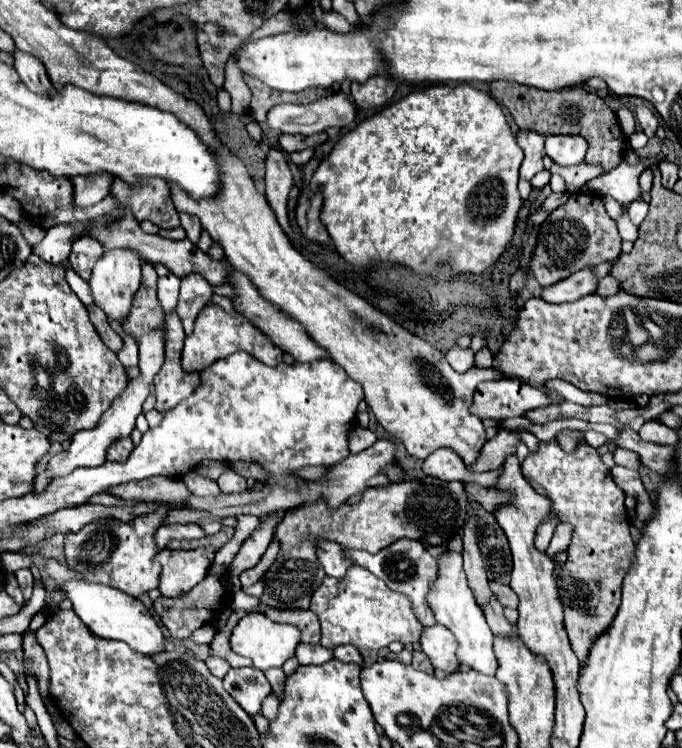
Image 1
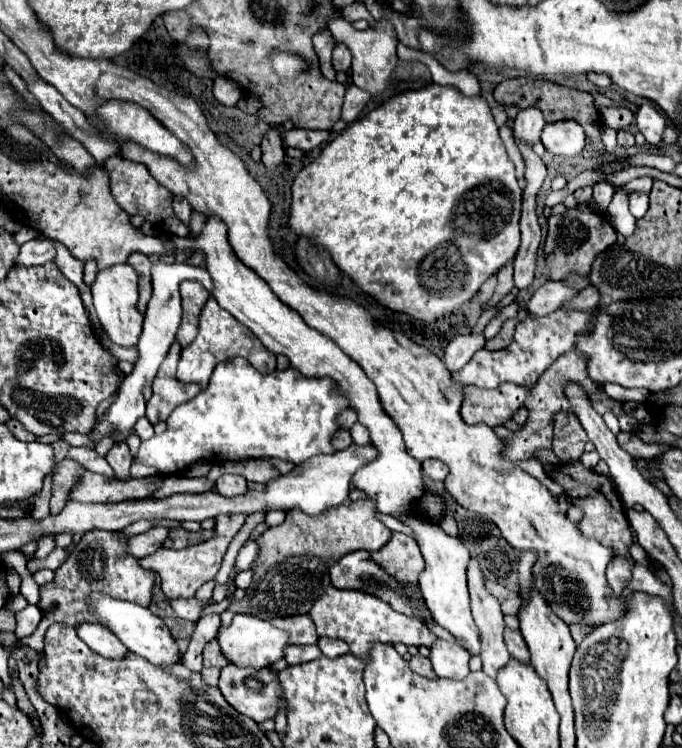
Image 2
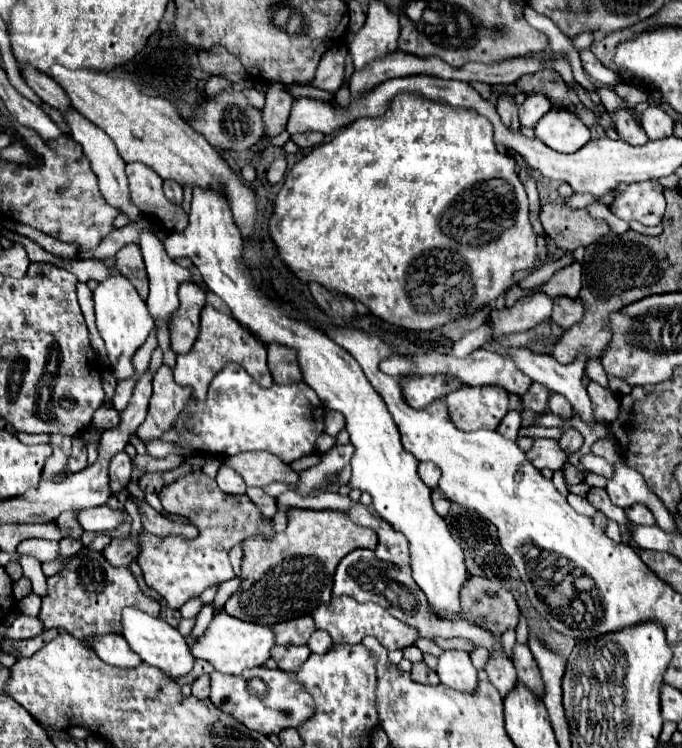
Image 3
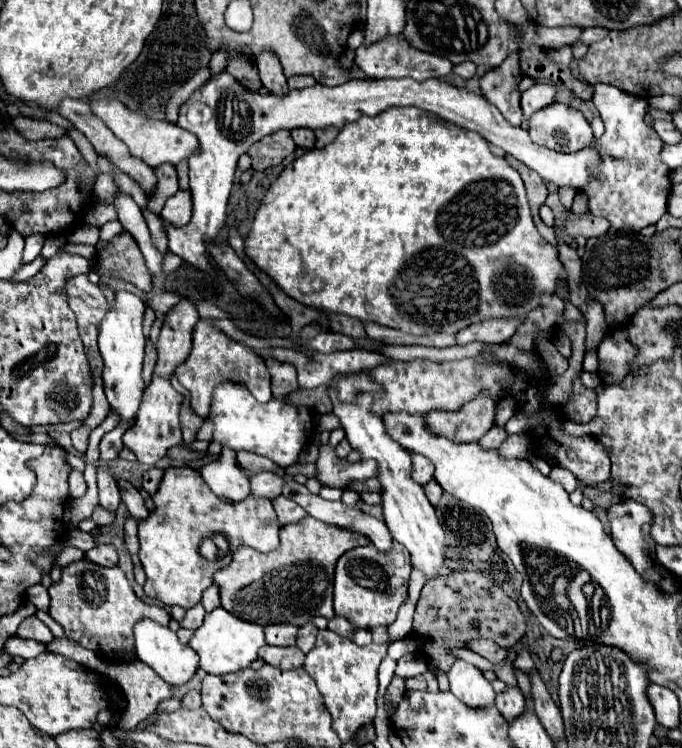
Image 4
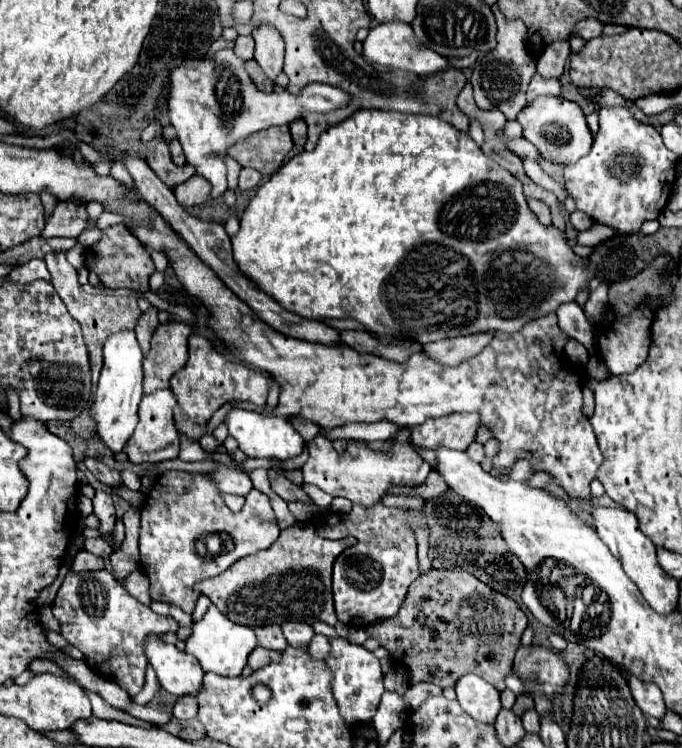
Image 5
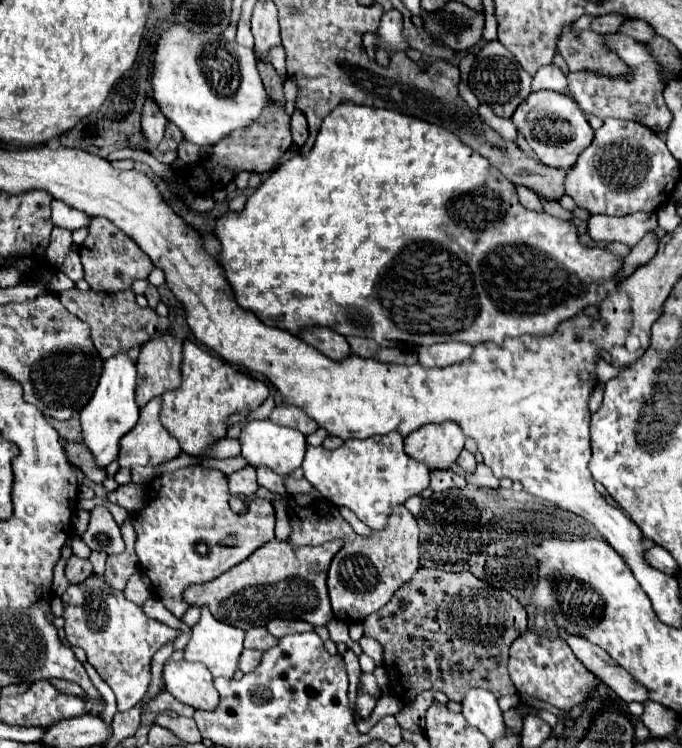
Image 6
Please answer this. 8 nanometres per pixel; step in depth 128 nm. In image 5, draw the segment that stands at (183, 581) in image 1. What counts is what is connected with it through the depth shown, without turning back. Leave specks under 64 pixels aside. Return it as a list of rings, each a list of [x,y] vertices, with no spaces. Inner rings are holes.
[[[168,470],[154,480],[150,494],[142,506],[140,526],[140,564],[150,578],[150,596],[192,614],[198,600],[194,584],[216,574],[216,562],[206,562],[196,552],[196,542],[208,534],[222,538],[222,554],[238,554],[238,560],[268,548],[280,534],[270,500],[260,490],[246,496],[242,512],[234,514],[222,500],[216,484],[206,474],[188,474]]]

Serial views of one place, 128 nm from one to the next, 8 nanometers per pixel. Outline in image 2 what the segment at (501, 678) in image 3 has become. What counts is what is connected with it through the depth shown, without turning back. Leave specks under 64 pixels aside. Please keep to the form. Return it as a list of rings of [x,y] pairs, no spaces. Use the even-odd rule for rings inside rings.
[[[470,560],[468,566],[468,588],[470,588],[470,600],[472,600],[472,616],[476,626],[480,628],[480,658],[482,658],[482,670],[496,678],[498,670],[502,670],[510,654],[504,644],[504,614],[500,610],[498,600],[488,594],[484,588],[484,578],[478,568],[476,560]]]

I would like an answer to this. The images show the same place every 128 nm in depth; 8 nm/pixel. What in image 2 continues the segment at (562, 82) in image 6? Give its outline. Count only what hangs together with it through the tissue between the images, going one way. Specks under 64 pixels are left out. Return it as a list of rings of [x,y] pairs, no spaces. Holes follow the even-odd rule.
[[[540,108],[520,110],[514,120],[514,134],[516,134],[516,138],[524,138],[524,140],[528,140],[528,144],[534,144],[536,140],[540,140],[540,132],[542,132],[544,124],[546,122],[544,122]]]

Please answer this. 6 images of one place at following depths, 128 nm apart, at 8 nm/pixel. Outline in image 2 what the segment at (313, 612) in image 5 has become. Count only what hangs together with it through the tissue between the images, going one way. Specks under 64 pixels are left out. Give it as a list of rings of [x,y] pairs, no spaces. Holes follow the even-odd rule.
[[[368,498],[328,508],[316,516],[304,514],[298,508],[290,510],[280,526],[268,528],[256,540],[258,556],[250,566],[254,572],[252,586],[246,590],[242,600],[228,606],[224,612],[224,624],[228,624],[230,616],[238,612],[258,616],[262,620],[308,614],[312,604],[330,586],[330,580],[326,578],[334,560],[354,550],[380,550],[388,538],[390,530],[376,518],[376,506]]]

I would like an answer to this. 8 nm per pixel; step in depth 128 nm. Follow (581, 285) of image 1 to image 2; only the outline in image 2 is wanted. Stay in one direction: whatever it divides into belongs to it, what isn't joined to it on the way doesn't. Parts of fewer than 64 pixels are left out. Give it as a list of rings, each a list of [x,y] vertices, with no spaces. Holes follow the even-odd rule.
[[[546,282],[542,288],[538,288],[532,298],[526,304],[526,312],[534,318],[538,316],[548,316],[552,312],[556,312],[564,300],[576,296],[578,292],[572,290],[568,284],[564,282]]]

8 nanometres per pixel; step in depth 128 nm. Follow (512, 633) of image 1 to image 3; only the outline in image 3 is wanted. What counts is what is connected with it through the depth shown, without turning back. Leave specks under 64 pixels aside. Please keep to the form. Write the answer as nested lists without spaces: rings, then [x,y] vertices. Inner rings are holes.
[[[526,644],[514,646],[514,668],[518,672],[520,684],[524,684],[528,690],[536,692],[536,698],[544,698],[544,680],[540,676],[538,664]]]

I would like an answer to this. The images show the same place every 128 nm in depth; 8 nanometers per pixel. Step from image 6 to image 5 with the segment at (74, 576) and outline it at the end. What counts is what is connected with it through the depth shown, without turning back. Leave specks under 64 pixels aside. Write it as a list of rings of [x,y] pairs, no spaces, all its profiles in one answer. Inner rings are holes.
[[[82,550],[82,552],[78,552],[74,556],[70,572],[78,574],[78,572],[92,572],[92,570],[102,570],[102,568],[104,568],[104,560],[102,558],[94,556],[94,554],[86,552],[86,550]]]

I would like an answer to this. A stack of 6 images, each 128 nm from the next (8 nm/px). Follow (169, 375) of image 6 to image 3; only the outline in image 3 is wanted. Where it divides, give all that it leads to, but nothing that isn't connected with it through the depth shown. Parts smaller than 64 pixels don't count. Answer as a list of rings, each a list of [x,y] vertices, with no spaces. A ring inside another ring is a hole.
[[[184,282],[180,284],[178,298],[180,306],[168,322],[170,348],[174,350],[174,354],[186,354],[198,336],[200,312],[206,304],[206,294],[196,284]]]

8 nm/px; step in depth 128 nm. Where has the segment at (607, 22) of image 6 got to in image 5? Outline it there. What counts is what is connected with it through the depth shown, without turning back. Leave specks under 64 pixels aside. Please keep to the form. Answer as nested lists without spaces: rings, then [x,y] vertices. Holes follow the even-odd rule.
[[[588,18],[588,20],[580,20],[580,24],[576,24],[574,32],[578,32],[584,40],[590,40],[590,38],[602,36],[602,28],[604,28],[604,24],[600,20]]]

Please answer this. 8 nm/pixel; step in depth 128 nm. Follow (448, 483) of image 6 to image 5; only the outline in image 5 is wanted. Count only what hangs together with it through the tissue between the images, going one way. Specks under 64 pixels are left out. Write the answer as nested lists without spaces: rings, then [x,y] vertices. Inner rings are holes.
[[[432,470],[426,484],[422,484],[422,486],[391,486],[388,494],[422,496],[424,500],[430,500],[430,498],[436,498],[436,496],[444,494],[446,490],[448,490],[446,480],[440,476],[440,472]]]

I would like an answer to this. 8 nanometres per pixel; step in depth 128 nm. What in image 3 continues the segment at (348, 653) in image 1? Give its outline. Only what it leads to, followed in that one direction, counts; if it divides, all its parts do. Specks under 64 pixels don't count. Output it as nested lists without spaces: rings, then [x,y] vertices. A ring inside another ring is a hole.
[[[316,630],[316,632],[310,636],[310,640],[308,640],[308,648],[310,648],[312,652],[316,652],[316,654],[328,652],[330,646],[332,646],[332,638],[330,638],[328,632],[324,632],[324,630]]]

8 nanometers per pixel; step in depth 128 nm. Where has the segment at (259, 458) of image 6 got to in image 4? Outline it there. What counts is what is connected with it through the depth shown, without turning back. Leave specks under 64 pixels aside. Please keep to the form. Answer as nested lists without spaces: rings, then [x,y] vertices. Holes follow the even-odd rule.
[[[224,382],[214,390],[214,402],[208,416],[214,422],[214,440],[232,450],[246,450],[258,456],[266,456],[280,464],[282,468],[292,466],[308,442],[310,426],[300,432],[300,410],[282,404],[282,400],[272,398],[268,404],[260,404],[242,384]]]

